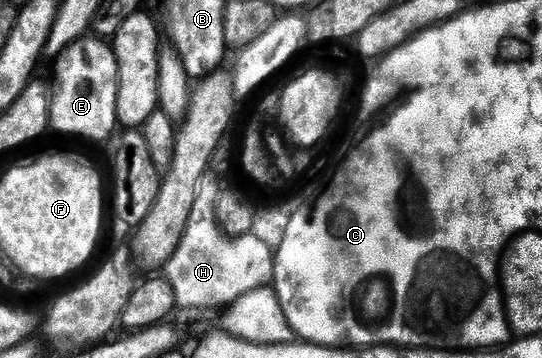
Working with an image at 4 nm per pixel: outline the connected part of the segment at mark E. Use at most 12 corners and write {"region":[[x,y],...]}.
{"region":[[87,35],[58,54],[52,130],[117,129],[119,66]]}

